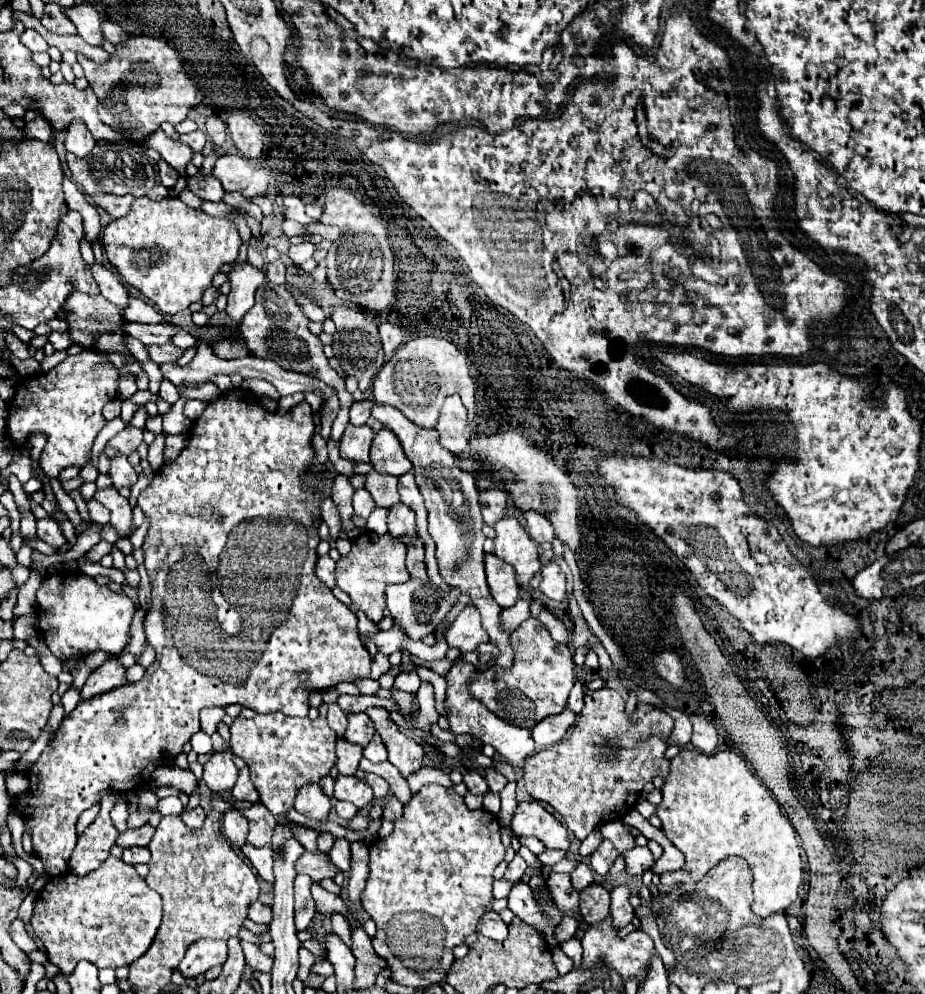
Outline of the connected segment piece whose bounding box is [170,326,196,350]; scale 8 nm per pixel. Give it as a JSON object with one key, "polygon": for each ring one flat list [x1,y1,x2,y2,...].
{"polygon":[[174,326,176,328,176,334,170,338,178,348,182,348,182,350,188,350,188,348,194,348,196,344,196,340,188,334,188,330,184,330,182,326]]}

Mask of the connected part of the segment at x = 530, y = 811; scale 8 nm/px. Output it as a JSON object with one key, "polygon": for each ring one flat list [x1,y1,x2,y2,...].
{"polygon":[[536,800,520,802,512,816,512,830,516,836,536,836,544,846,568,846,568,832,548,810]]}

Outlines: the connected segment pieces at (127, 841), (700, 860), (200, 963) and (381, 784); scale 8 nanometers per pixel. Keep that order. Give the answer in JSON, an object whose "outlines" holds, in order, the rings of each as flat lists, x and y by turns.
{"outlines":[[[144,824,136,830,126,830,116,838,116,844,120,848,130,848,130,846,148,846,148,842,154,836,154,828,150,824]],[[680,750,670,762,670,772,664,778,662,802,656,806,656,814,662,820,662,830,666,838,684,854,684,868,676,872,666,872,660,876,662,884,686,882,686,876,706,876,706,872,718,866,720,860,728,856,740,856,748,862,752,872,754,904,752,910,758,916,772,916,784,912,792,902,796,902,802,886,802,858,798,848,796,832,790,820,784,816,780,804,772,798,768,788,756,778,756,774,746,764,744,756,724,750,716,754,702,754,698,750]],[[198,940,190,944,178,970,184,978,196,978,214,966,222,966,226,962,226,952,228,946,222,940]],[[366,774,366,776,362,778,362,782,364,782,364,784,368,784,368,786,372,788,372,792,374,792,374,798,376,798,376,800,384,800,384,798,388,796,388,792,390,792,388,782,386,782,384,778,376,776,376,774]]]}

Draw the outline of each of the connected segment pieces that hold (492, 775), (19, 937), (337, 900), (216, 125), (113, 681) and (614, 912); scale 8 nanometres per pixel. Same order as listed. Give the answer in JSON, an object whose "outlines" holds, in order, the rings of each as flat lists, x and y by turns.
{"outlines":[[[486,768,484,778,486,778,488,788,492,788,492,792,500,792,504,788,504,784,506,784,506,778,500,772,494,772,494,768]],[[16,918,16,920,12,922,12,926,10,926,10,936,12,936,12,940,14,940,26,954,36,950,36,944,34,944,34,940,30,940,30,936,26,934,24,922,22,922,20,918]],[[314,882,314,884,312,884,312,898,316,900,316,910,318,910,322,916,328,916,328,918,330,918,332,914,342,914,342,916,348,920,350,930,356,928,356,920,354,920,354,916,348,912,346,902,344,902,340,896,326,892,324,888,320,888,318,882]],[[210,116,206,120,206,134,210,136,212,144,214,144,214,150,220,148,224,144,224,138,226,138,226,124,218,118,218,116]],[[108,658,104,664,100,664,96,670,92,670,92,674,88,676,84,688,80,690,82,698,88,700,88,698,94,698,98,694,104,694,104,692,110,692,122,684,126,684,124,680,124,672,122,670,122,664,118,664,116,658]],[[620,886,612,892,612,904,610,904,610,918,612,918,612,926,614,928,624,928,632,922,634,918,634,908,628,902,630,896,630,888,628,886]]]}

